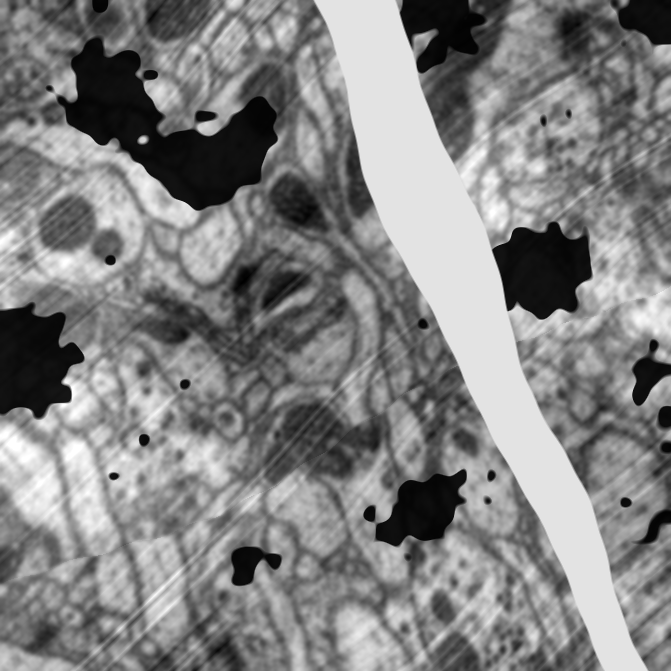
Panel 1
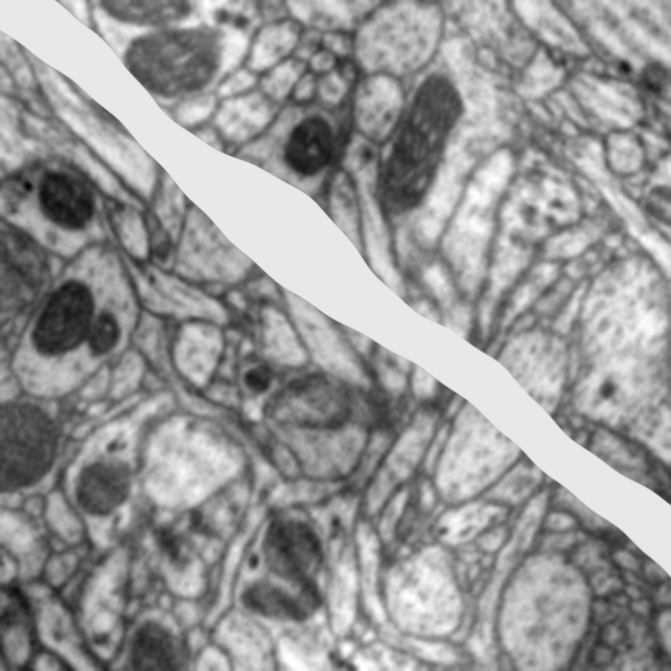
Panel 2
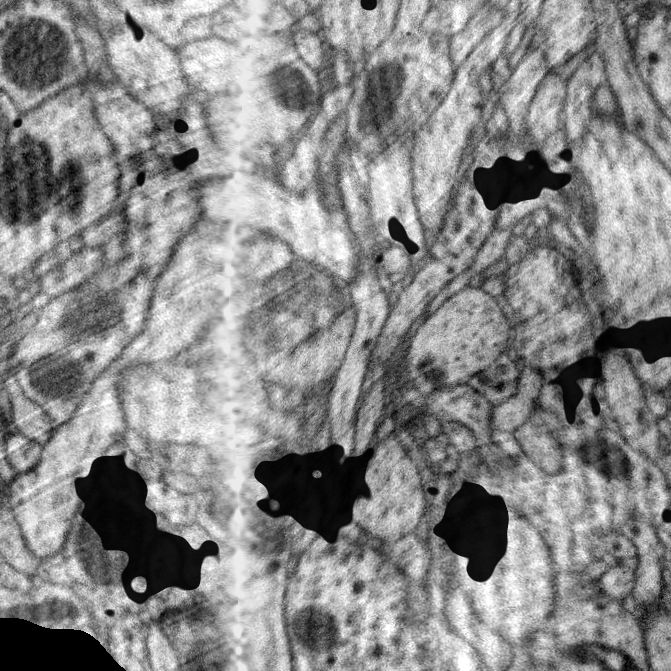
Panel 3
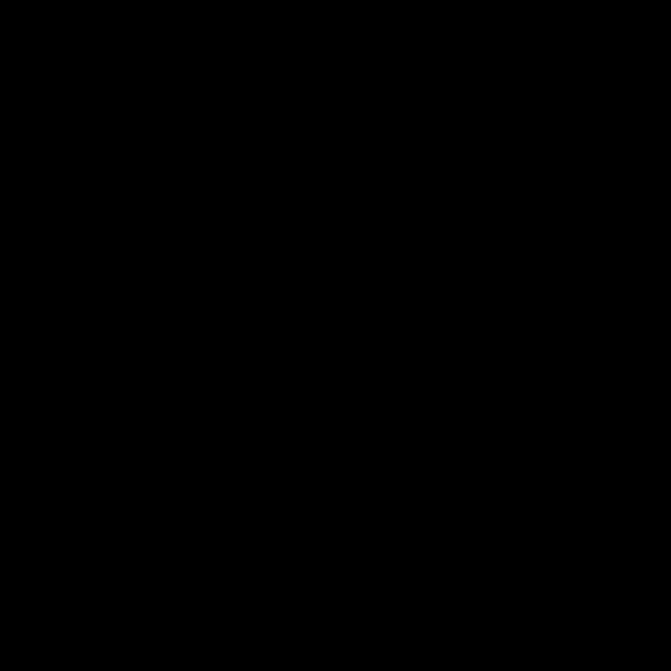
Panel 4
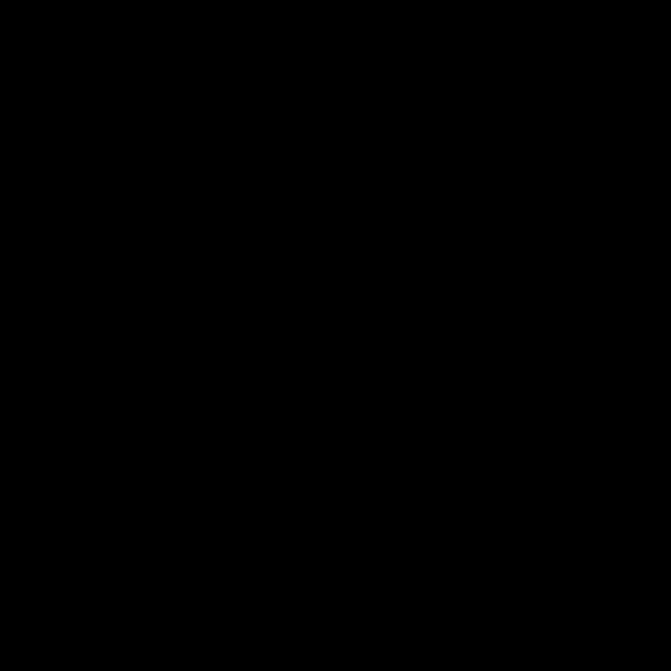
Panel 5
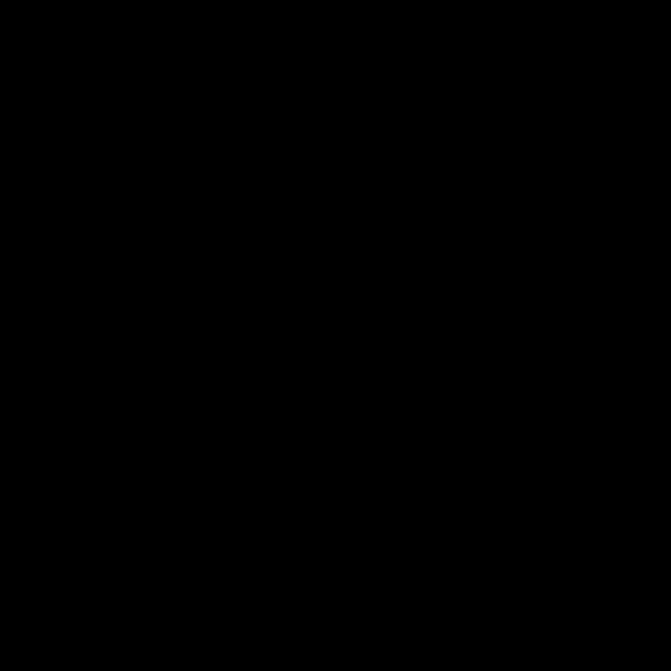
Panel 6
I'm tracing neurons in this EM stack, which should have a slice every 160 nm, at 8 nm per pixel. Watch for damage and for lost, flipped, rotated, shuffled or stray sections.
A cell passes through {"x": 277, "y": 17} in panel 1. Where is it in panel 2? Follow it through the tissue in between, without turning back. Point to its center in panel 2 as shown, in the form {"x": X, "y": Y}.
{"x": 330, "y": 87}

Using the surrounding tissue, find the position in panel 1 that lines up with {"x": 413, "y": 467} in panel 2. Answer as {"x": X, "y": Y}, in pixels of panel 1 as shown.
{"x": 415, "y": 341}

